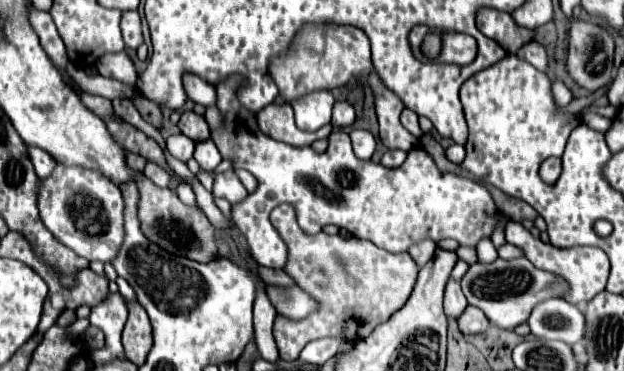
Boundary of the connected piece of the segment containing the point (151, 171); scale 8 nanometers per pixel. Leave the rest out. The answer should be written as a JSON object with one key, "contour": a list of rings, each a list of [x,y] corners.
{"contour":[[[146,162],[146,168],[144,168],[144,174],[156,184],[156,186],[170,186],[170,182],[172,180],[178,180],[178,182],[184,182],[184,178],[182,176],[178,176],[178,174],[174,174],[174,172],[170,172],[170,170],[166,170],[166,168],[162,168],[160,164],[156,164],[156,162]]]}

